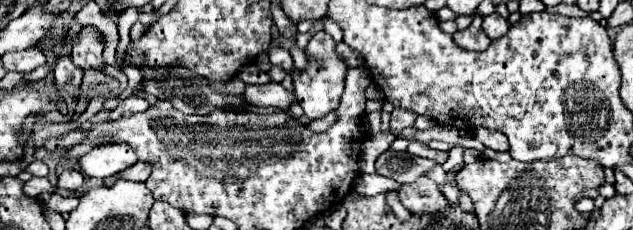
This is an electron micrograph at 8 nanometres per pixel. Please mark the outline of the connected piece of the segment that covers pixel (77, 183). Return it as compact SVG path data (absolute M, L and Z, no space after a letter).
M75 169L63 171L59 175L59 187L69 189L69 191L79 191L83 187L83 175L79 171L75 171Z

